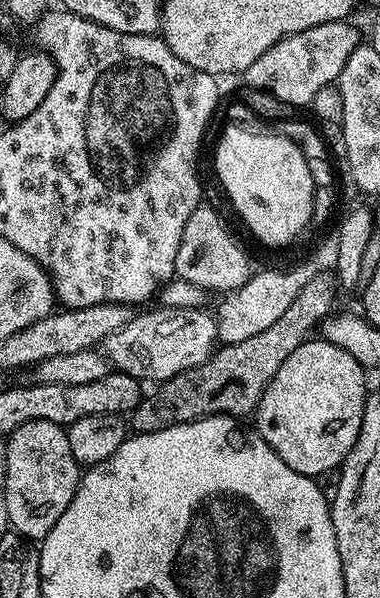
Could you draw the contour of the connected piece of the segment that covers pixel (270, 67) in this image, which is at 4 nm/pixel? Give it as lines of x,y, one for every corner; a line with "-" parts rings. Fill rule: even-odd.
351,22
327,23
314,25
314,29
306,29
304,33
294,33
266,49
254,65
250,65
242,73
242,79
248,82
249,88
258,91
269,91
274,97
282,97
294,109
307,108
311,104
314,93
323,87
331,87
342,73
342,65
346,65
346,57
361,46
360,35
351,27

